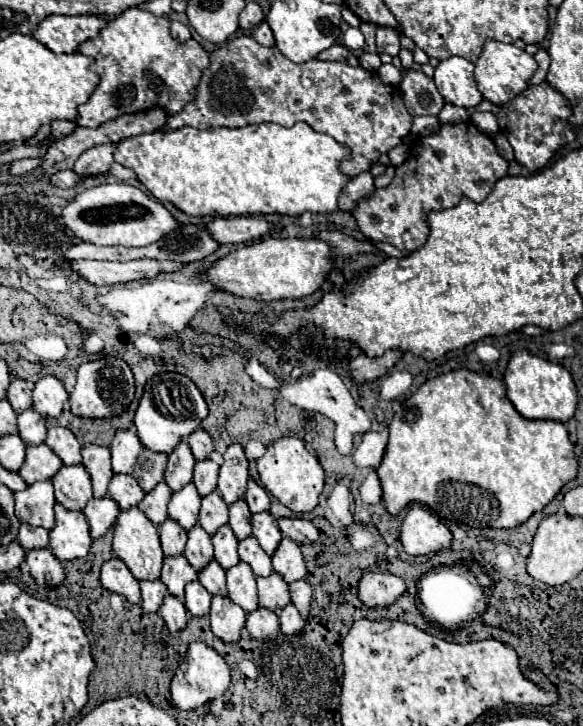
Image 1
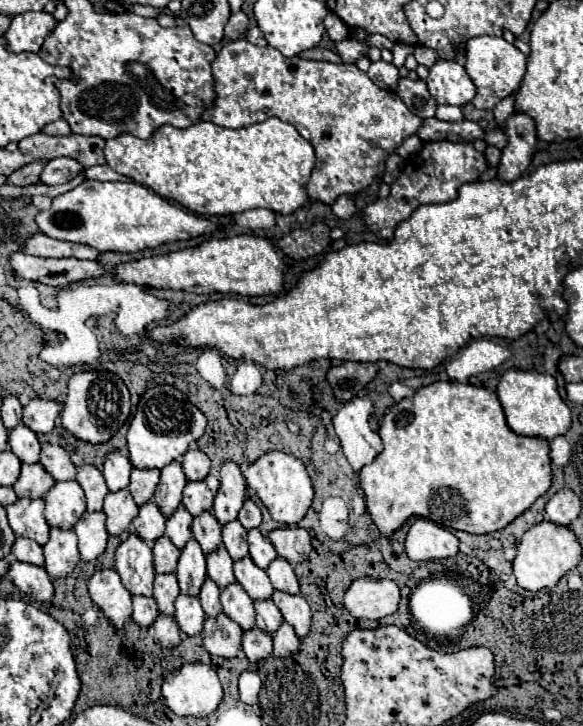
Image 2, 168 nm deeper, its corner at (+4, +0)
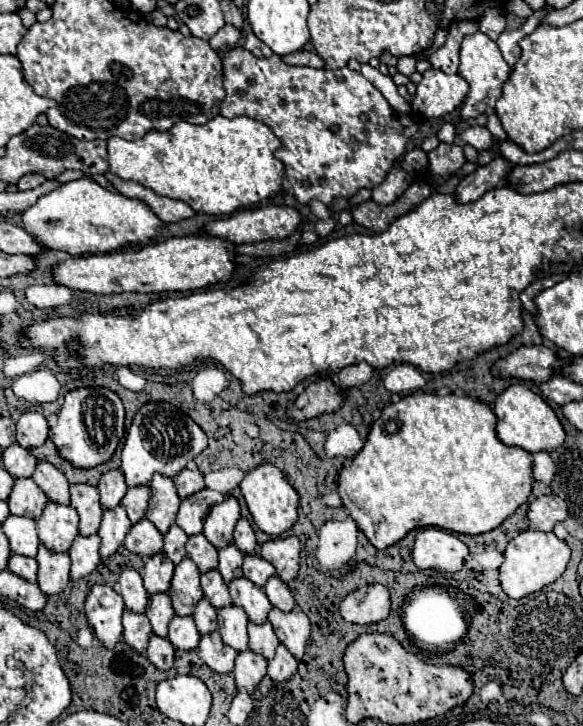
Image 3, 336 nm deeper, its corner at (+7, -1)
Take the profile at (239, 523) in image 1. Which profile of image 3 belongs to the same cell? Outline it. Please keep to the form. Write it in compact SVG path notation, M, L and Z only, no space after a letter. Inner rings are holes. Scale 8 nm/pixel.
M231 542L219 548L219 572L225 582L241 576L241 564L243 564L243 552Z

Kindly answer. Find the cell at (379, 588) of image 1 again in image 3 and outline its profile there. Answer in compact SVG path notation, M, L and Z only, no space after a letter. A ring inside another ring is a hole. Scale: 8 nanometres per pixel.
M367 584L347 594L339 606L341 616L353 624L385 620L391 612L389 590L383 584Z

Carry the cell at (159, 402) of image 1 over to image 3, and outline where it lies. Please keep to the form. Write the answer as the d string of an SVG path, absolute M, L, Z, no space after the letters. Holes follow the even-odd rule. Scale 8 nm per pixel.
M147 402L139 408L131 428L127 430L121 454L121 470L125 474L125 482L127 486L149 484L155 472L175 478L175 474L181 472L189 464L189 460L193 460L205 448L207 434L193 418L189 418L171 402Z

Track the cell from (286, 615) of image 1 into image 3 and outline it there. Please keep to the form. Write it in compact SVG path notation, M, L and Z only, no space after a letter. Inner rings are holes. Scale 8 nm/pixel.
M279 644L275 656L269 660L267 674L271 676L271 680L281 682L281 680L289 680L289 676L293 676L295 670L297 670L297 660L293 658L293 654L287 650L285 644Z

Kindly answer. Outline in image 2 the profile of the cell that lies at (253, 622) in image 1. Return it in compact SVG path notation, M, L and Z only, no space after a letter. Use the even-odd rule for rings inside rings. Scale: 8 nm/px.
M260 629L246 631L244 639L242 639L242 651L248 657L248 661L252 665L256 665L258 661L272 655L272 637Z

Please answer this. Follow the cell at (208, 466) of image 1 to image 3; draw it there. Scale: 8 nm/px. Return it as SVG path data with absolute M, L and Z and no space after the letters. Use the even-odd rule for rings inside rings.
M203 488L201 492L181 500L181 508L177 514L177 526L187 534L193 536L203 530L203 520L209 514L213 504L219 504L225 496L217 490Z

